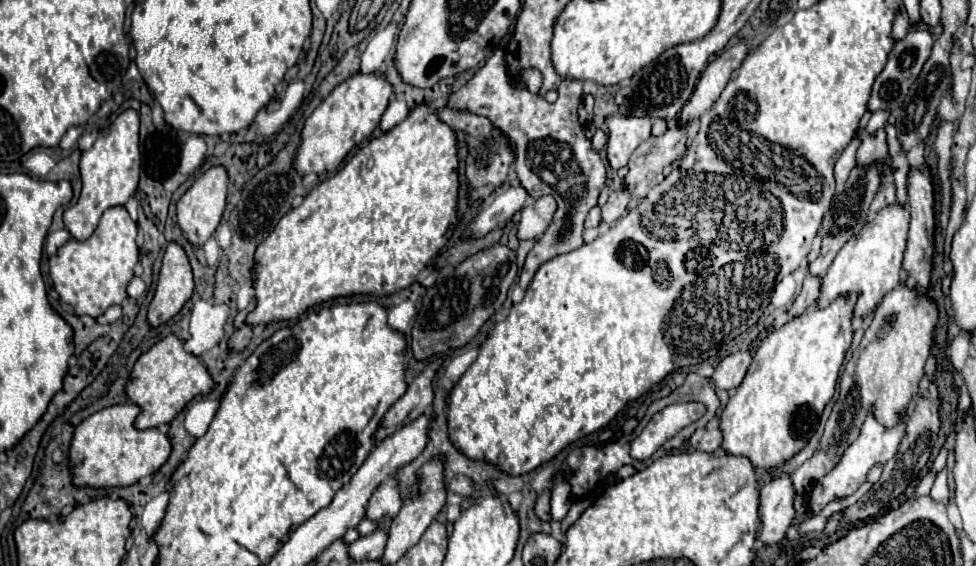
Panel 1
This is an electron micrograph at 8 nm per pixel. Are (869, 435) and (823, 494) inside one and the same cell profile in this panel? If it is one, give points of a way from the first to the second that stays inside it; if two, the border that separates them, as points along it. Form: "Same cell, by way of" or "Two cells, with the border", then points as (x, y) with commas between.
Same cell, by way of (849, 469)

